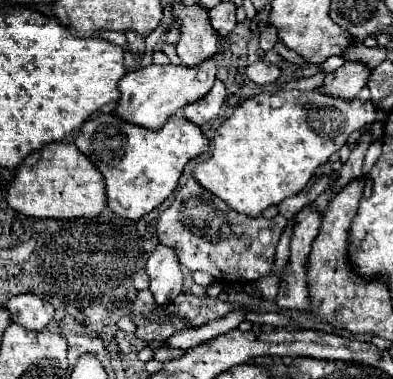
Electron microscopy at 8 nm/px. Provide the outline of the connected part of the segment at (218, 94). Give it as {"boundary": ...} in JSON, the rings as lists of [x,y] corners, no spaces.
{"boundary":[[[216,80],[212,90],[202,100],[192,102],[190,106],[182,108],[180,114],[184,118],[188,118],[190,122],[194,122],[194,124],[206,124],[206,122],[210,122],[212,118],[218,116],[218,110],[222,106],[224,98],[226,98],[226,88],[224,88],[224,84],[220,80]]]}

